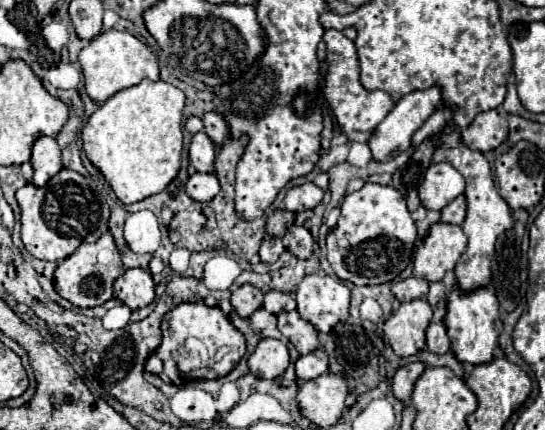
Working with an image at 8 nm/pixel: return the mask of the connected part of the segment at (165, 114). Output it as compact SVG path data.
M142 80L138 86L126 88L106 100L84 124L82 142L88 160L104 174L116 196L124 204L140 202L152 194L164 190L180 170L180 152L182 152L182 110L184 110L184 92L162 80Z

